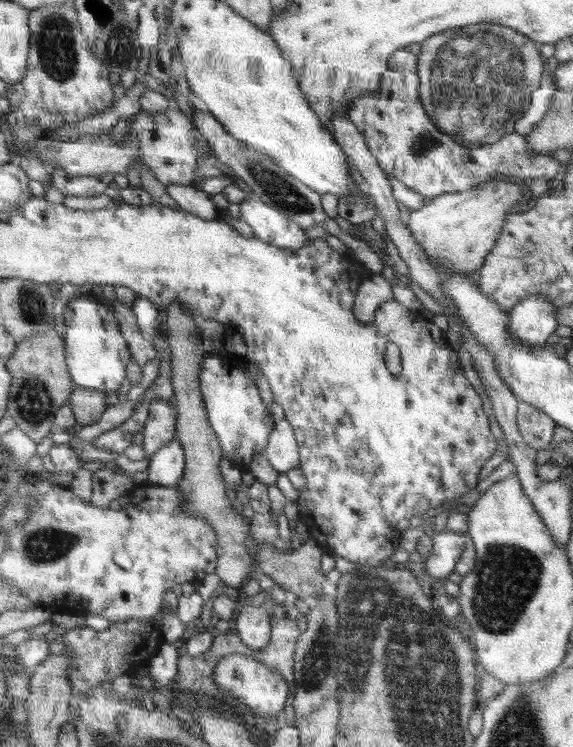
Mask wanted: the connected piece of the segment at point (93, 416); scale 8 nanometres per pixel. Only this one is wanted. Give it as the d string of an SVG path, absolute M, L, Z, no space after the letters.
M83 386L76 387L70 403L82 427L99 422L102 413L106 411L106 395L104 391L84 388Z

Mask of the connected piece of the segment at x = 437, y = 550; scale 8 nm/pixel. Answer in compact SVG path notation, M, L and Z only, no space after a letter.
M455 531L436 532L432 536L434 550L424 559L425 570L436 578L448 577L466 549L466 535Z

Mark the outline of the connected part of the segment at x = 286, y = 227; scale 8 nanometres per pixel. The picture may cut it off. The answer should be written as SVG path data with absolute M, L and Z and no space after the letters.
M248 194L240 204L240 217L252 227L254 237L280 248L298 249L308 243L304 228L293 224L260 197Z

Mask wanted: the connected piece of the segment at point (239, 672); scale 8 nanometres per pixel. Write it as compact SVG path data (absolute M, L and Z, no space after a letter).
M242 654L224 656L216 664L212 679L218 685L219 690L228 691L238 697L240 702L248 705L253 713L263 720L278 715L282 707L286 706L286 699L289 697L289 685L286 684L286 678L276 669L262 664L259 657L242 656Z

